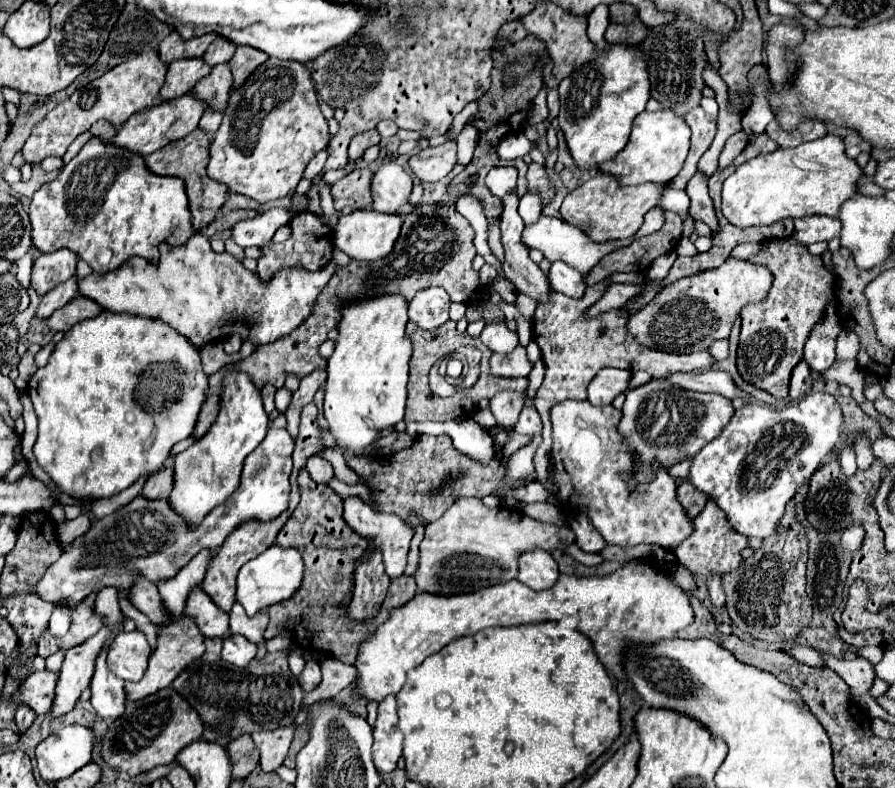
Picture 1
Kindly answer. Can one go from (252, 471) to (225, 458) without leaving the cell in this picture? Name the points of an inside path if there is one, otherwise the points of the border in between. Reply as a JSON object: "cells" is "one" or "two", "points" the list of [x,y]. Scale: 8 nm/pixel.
{"cells":"two","points":[[210,512],[215,506],[225,502],[239,487],[245,458],[257,446],[261,445],[269,426],[271,426]]}

